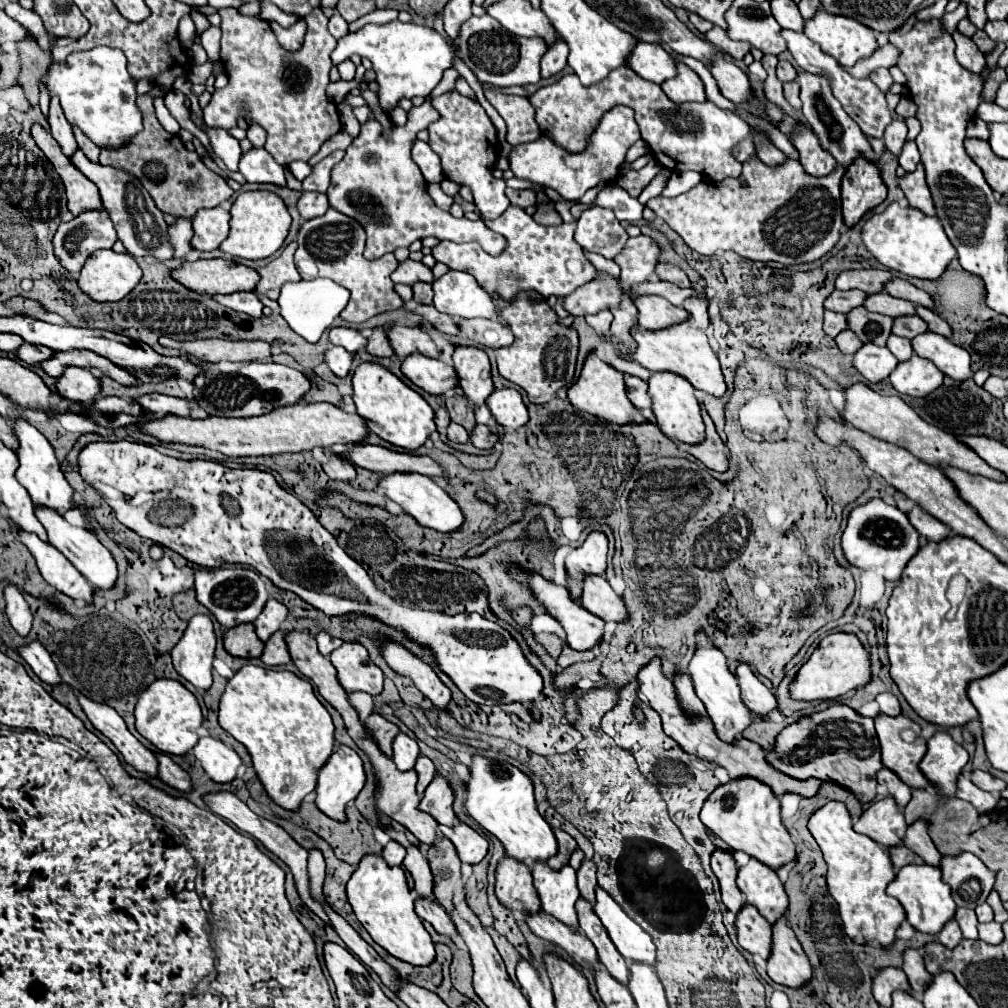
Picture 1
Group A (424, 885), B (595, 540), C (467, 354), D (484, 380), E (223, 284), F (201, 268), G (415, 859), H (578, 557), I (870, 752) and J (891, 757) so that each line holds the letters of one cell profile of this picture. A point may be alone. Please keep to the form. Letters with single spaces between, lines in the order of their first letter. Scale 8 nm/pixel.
A G
B H
C D
E F
I
J

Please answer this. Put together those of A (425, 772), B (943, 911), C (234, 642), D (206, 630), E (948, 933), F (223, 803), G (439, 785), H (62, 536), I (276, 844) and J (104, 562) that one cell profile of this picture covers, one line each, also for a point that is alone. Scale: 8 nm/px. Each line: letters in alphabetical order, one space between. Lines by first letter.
A
B
C
D
E
F I
G
H J

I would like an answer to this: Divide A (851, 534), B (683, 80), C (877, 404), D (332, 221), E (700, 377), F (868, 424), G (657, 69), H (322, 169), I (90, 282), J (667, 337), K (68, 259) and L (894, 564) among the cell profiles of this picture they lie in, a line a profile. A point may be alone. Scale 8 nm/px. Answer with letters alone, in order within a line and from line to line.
A L
B
C F
D
E J
G
H
I
K

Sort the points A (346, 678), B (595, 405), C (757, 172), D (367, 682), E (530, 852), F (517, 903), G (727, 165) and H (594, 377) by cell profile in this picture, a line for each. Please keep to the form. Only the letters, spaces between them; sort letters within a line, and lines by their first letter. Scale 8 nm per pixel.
A D
B H
C
E
F
G

